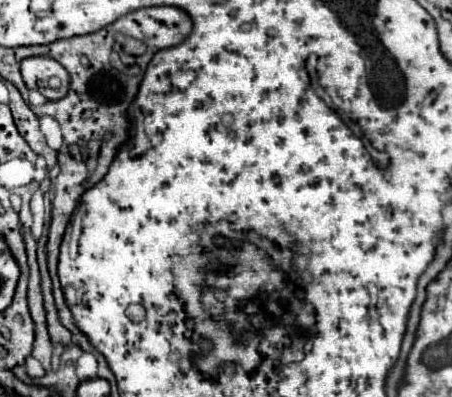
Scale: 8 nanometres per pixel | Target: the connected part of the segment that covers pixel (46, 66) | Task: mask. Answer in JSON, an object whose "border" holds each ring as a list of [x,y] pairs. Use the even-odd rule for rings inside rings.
{"border":[[[27,57],[25,61],[21,61],[21,75],[29,89],[39,91],[51,101],[63,99],[69,91],[67,69],[51,57]],[[53,79],[59,81],[59,87],[51,85]]]}

